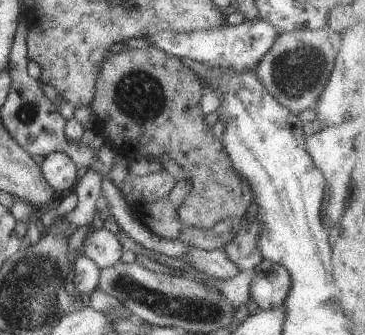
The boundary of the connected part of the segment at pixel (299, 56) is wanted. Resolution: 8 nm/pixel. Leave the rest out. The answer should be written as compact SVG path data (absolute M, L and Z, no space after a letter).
M328 27L284 32L276 36L272 47L260 58L253 72L268 93L295 116L305 109L314 109L317 97L328 81L341 36Z

